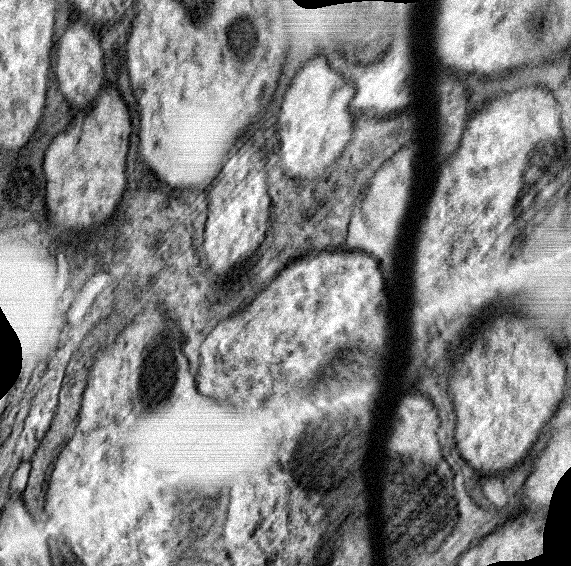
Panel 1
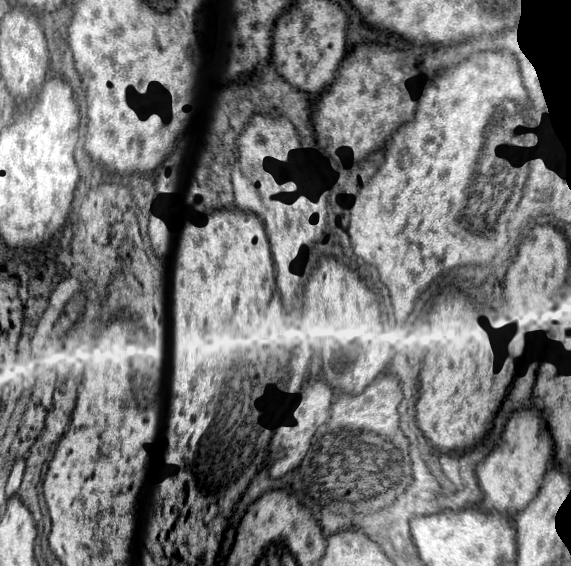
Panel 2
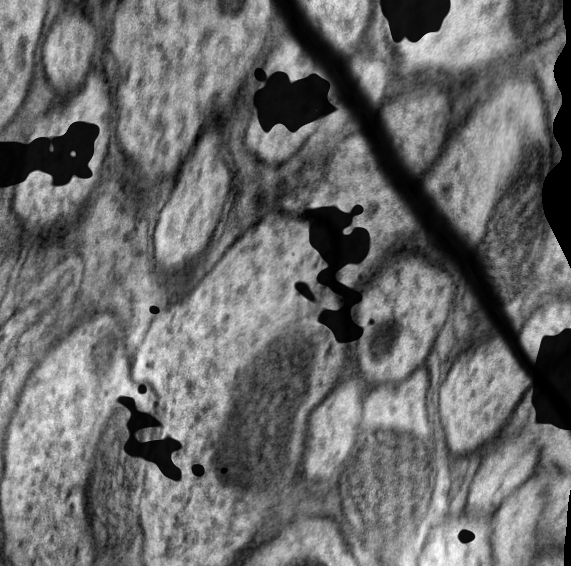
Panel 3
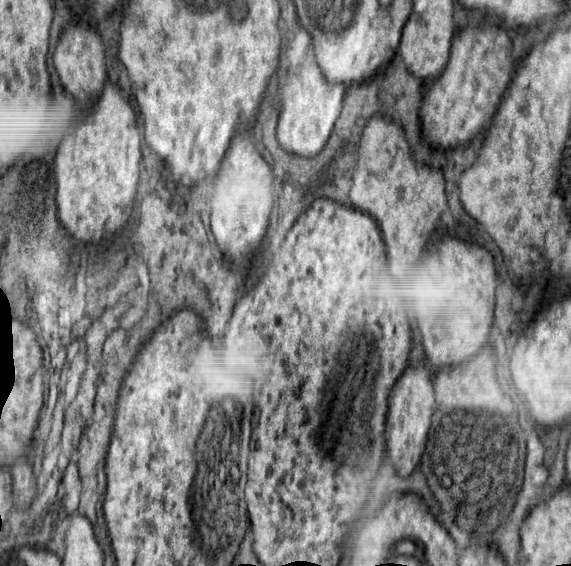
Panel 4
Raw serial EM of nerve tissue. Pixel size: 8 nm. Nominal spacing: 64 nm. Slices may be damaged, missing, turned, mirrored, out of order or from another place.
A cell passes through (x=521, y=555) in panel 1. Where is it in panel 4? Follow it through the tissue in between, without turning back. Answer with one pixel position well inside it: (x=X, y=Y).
(x=562, y=538)

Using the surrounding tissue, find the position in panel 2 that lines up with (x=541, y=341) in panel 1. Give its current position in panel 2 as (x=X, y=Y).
(x=480, y=308)

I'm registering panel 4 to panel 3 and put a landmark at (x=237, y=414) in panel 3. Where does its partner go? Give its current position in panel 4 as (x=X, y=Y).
(x=328, y=389)

